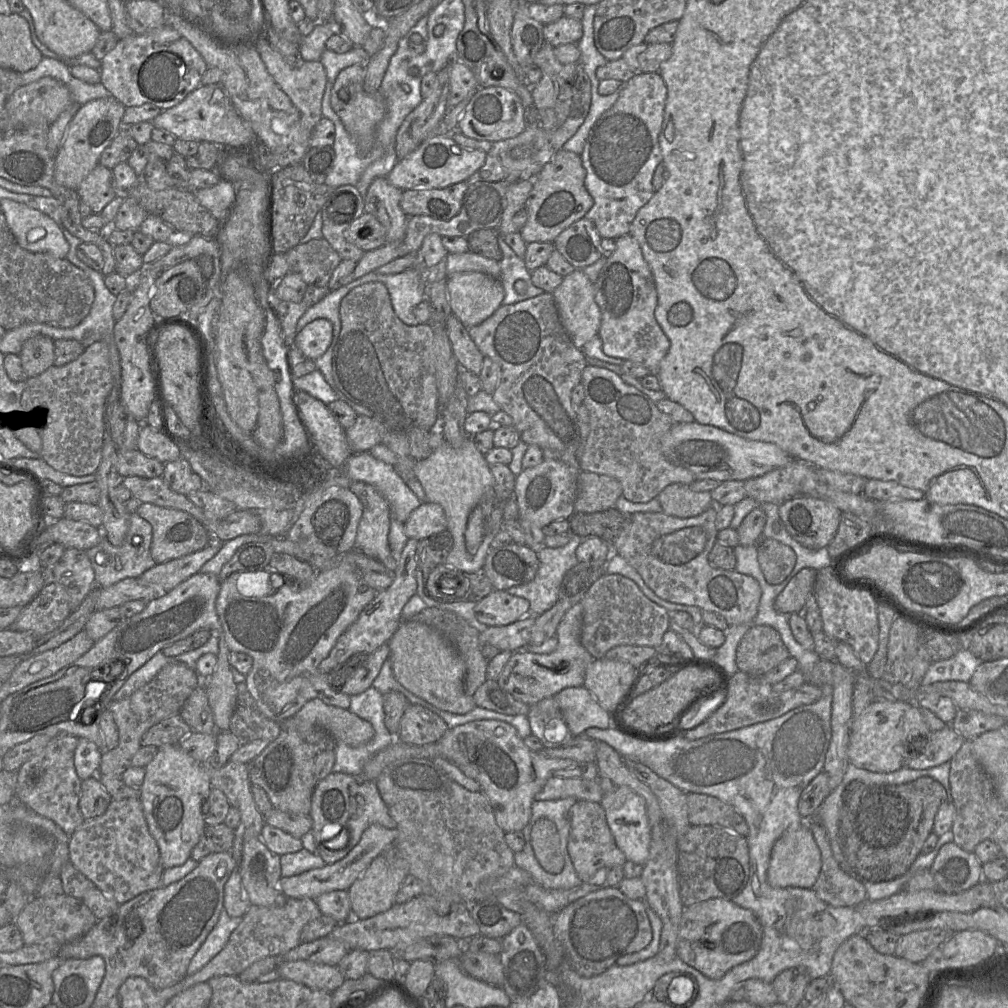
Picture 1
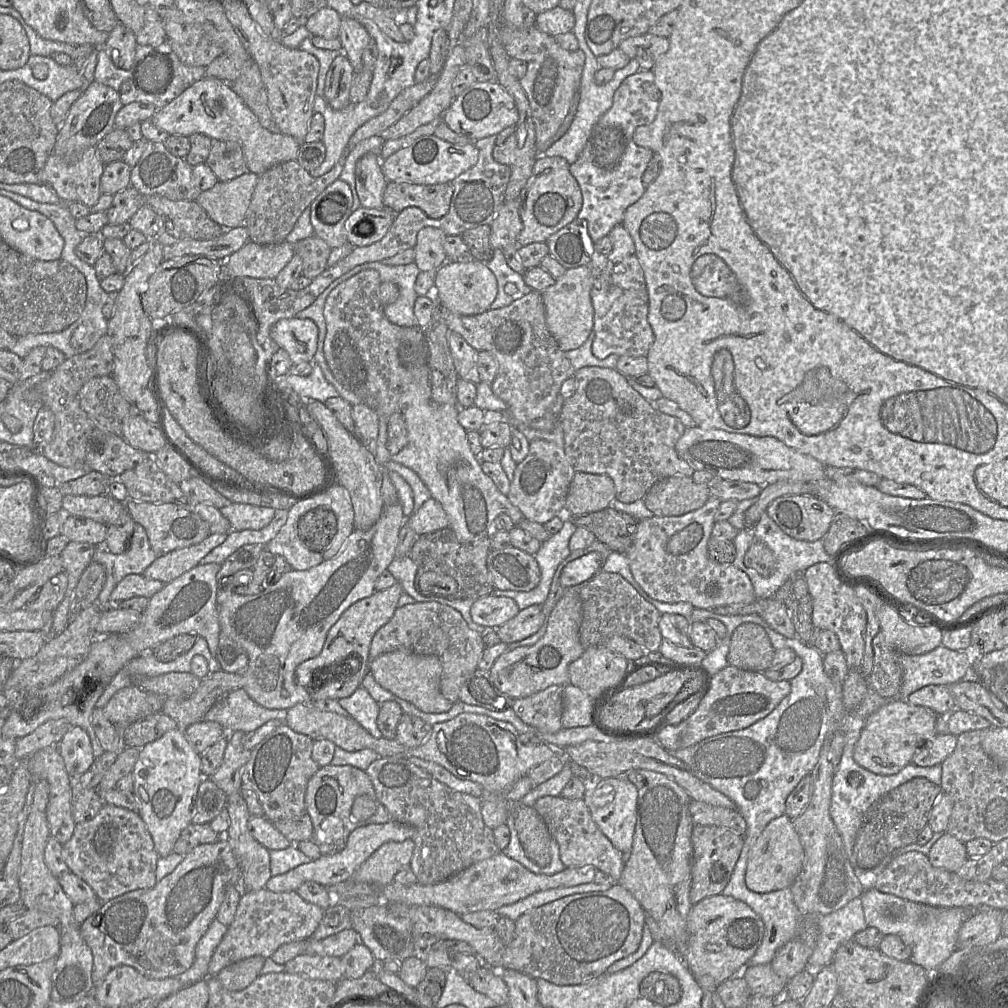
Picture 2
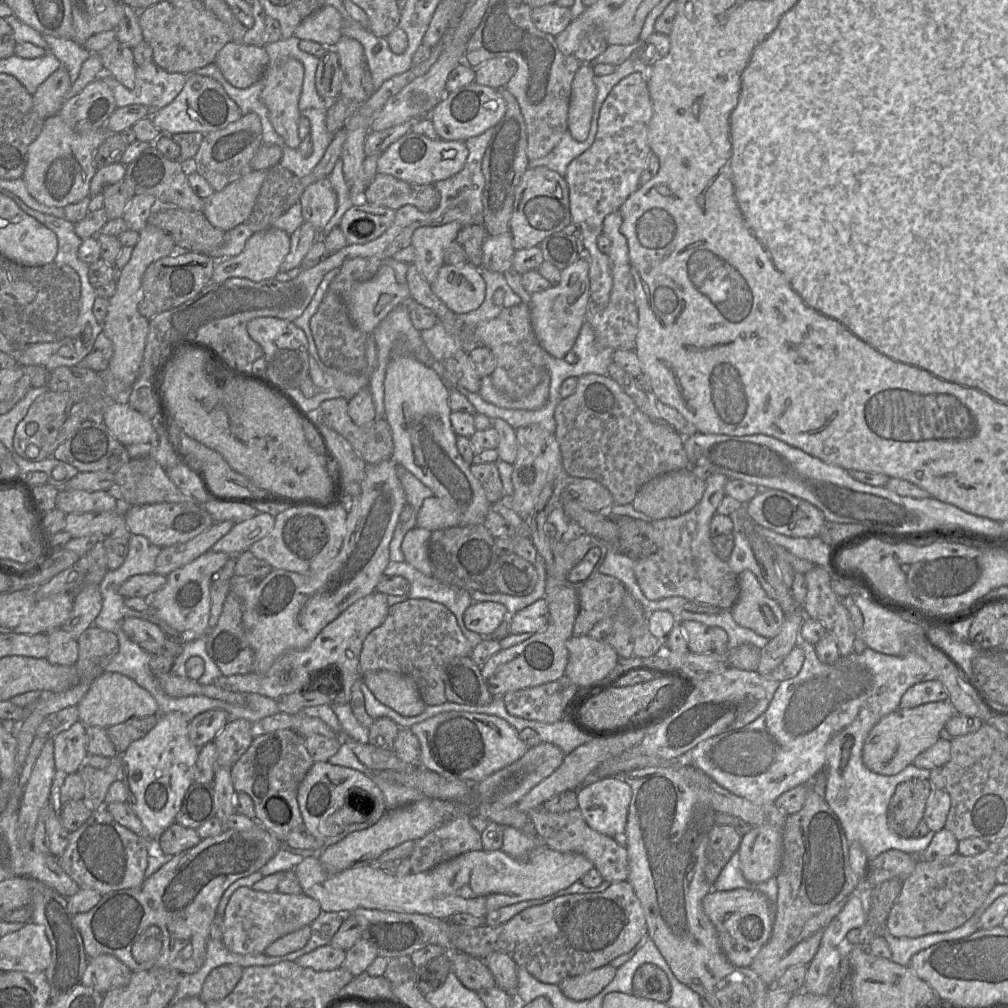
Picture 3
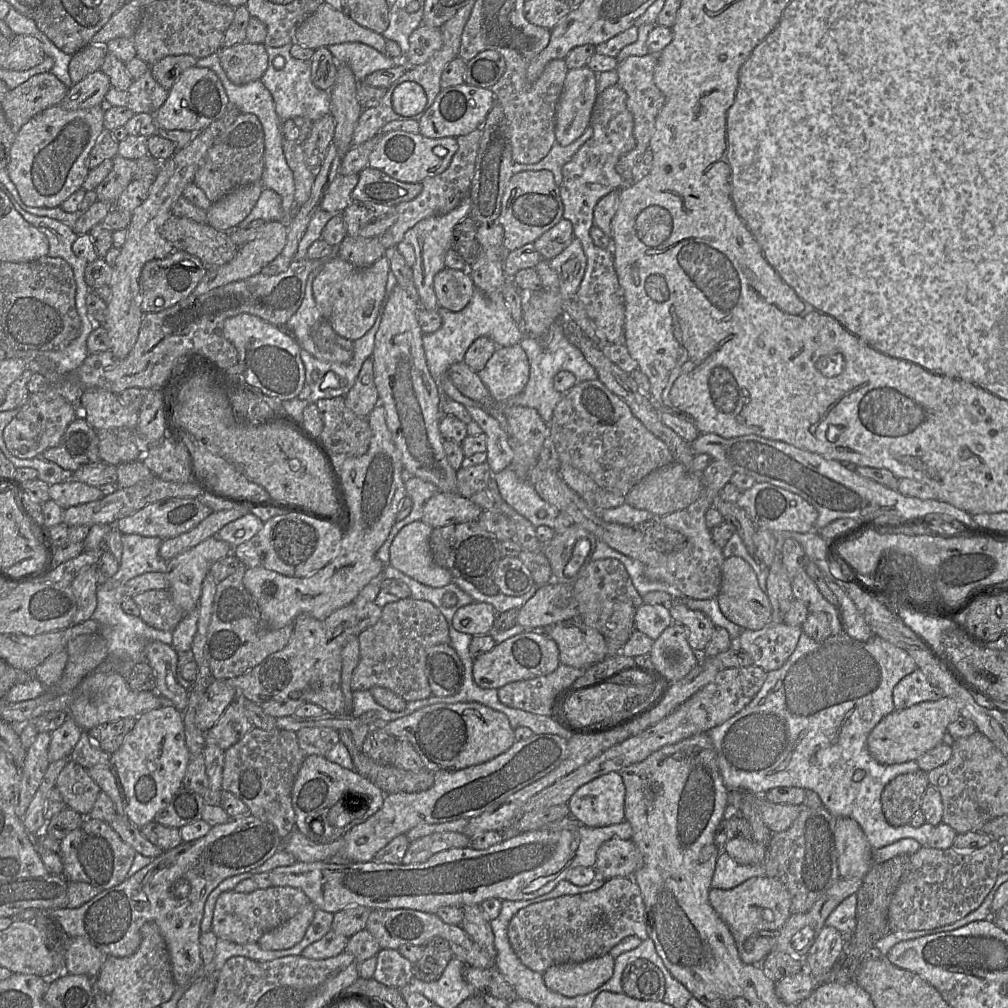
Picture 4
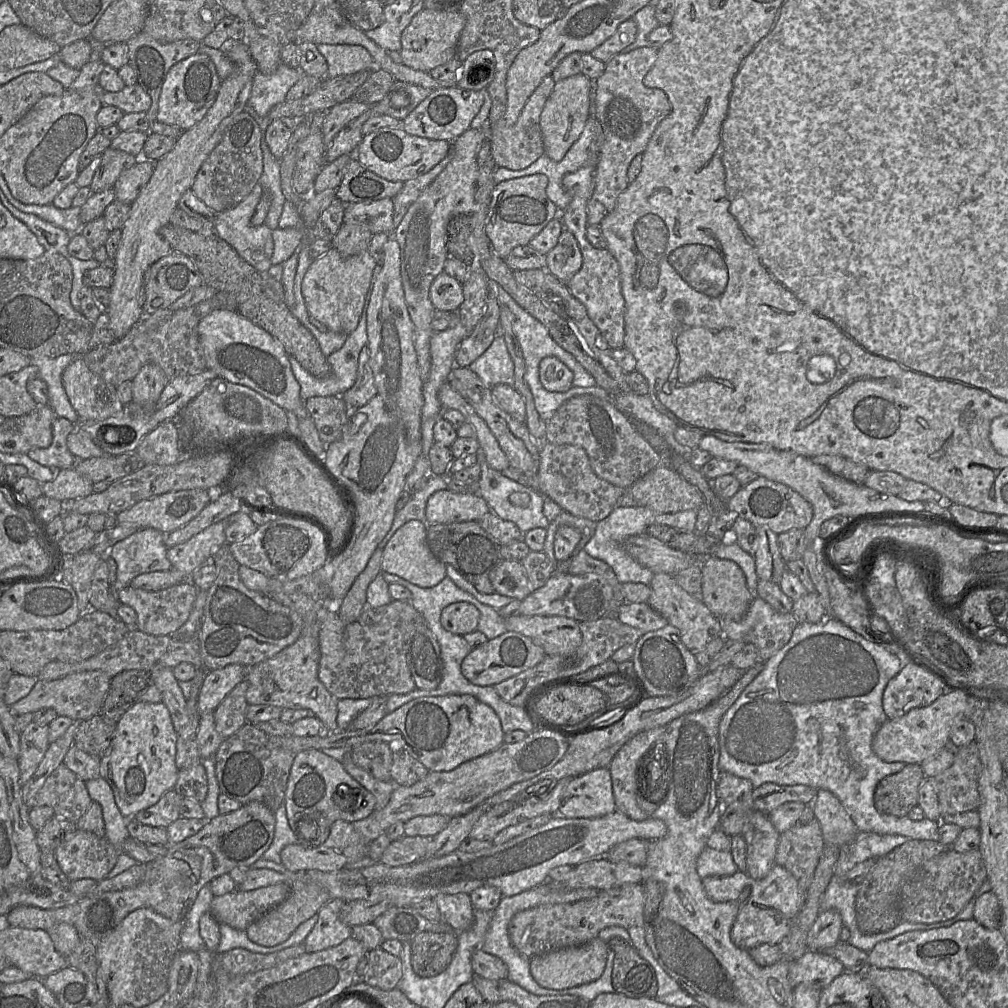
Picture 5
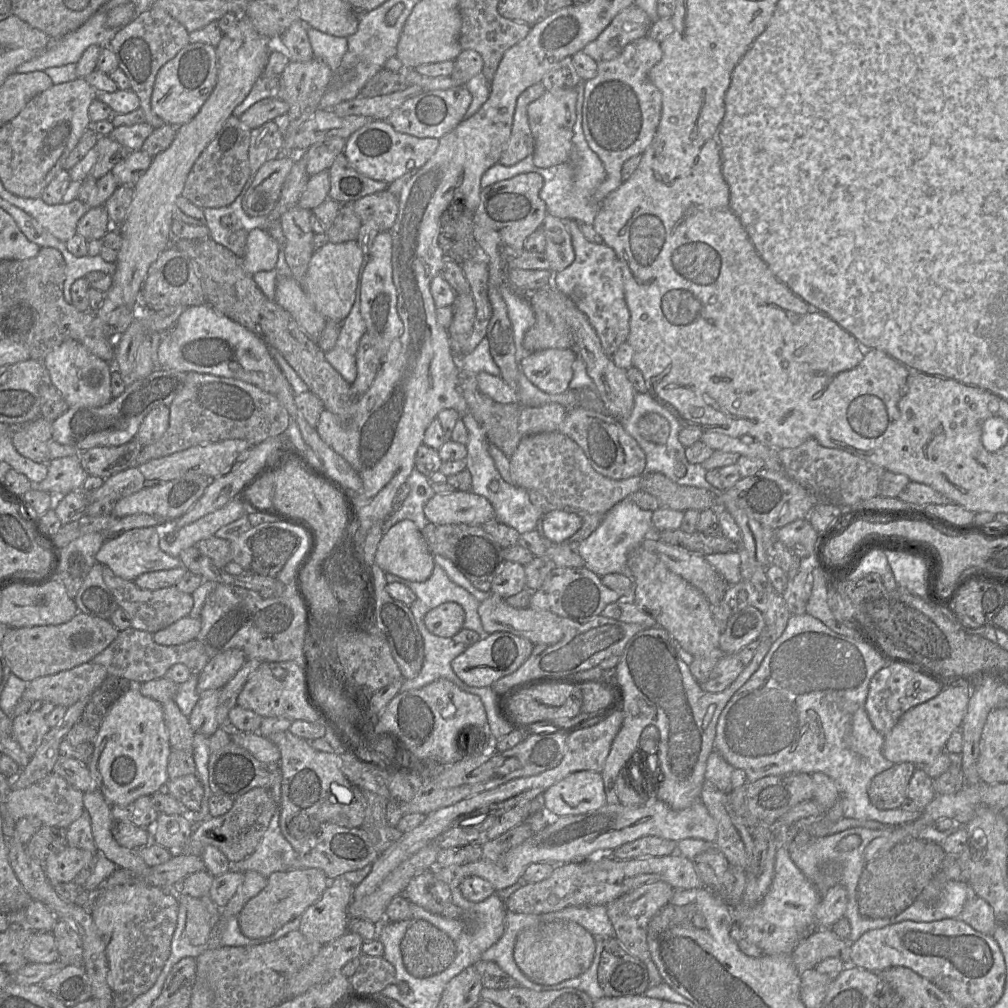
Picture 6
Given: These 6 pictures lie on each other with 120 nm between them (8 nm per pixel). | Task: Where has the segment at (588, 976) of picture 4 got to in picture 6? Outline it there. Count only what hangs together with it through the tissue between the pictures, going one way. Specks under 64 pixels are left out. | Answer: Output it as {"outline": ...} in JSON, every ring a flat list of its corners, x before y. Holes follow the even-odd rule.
{"outline":[[554,920,531,925,516,938,513,957,523,974,540,985,554,985,583,974,595,954,594,936,575,922]]}

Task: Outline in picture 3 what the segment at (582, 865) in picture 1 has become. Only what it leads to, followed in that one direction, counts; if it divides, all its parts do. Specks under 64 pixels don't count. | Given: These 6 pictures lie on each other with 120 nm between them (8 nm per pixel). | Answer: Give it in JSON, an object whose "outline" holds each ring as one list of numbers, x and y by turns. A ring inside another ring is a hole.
{"outline":[[541,805,531,809,527,814,531,819,535,834,550,849,585,856,593,863,594,868,599,871,603,879,610,883,628,879,629,865,626,847,621,846,612,837,590,828,578,808,562,813,552,813]]}

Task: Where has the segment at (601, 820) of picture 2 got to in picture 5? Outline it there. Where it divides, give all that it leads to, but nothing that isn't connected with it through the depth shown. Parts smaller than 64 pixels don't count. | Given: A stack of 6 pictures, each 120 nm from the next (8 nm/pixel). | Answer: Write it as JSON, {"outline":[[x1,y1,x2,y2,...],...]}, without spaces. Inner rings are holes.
{"outline":[[608,767,598,768,570,780,555,816,597,818,616,810]]}

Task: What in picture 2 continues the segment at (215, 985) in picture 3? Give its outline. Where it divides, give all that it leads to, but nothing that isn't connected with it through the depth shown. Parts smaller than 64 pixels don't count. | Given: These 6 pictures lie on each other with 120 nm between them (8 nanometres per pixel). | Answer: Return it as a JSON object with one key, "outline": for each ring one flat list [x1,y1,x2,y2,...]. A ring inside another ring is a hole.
{"outline":[[252,956,222,969,216,978,229,991,240,991,248,987,260,974,265,963,262,956]]}

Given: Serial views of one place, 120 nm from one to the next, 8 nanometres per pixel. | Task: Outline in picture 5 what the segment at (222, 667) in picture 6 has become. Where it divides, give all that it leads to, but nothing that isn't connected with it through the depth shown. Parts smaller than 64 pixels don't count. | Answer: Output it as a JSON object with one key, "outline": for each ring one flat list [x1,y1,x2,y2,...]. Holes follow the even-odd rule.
{"outline":[[230,664,207,672,198,695,200,716,213,713,227,694,245,679,246,670,240,664]]}

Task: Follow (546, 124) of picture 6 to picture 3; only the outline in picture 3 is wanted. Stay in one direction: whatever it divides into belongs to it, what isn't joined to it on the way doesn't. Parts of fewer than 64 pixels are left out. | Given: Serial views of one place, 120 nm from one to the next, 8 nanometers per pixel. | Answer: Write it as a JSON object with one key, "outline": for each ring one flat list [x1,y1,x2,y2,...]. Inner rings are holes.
{"outline":[[582,63,573,82,568,111,568,131,577,141,584,141,589,133,597,96,594,72,590,63]]}

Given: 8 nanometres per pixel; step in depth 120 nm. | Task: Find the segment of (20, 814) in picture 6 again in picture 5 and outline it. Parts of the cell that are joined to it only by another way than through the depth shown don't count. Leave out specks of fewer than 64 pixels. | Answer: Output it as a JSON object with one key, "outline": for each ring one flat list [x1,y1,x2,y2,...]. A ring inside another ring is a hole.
{"outline":[[62,763,47,778,28,807,49,806,56,817,76,823,92,802,86,782]]}

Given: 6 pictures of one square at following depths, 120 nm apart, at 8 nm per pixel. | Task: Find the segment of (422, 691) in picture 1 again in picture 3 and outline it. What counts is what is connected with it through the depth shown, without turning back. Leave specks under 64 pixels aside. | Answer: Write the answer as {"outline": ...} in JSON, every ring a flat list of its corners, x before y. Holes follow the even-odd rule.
{"outline":[[375,670,365,673,363,681,378,701,402,716,419,715,427,707,415,680,409,676]]}

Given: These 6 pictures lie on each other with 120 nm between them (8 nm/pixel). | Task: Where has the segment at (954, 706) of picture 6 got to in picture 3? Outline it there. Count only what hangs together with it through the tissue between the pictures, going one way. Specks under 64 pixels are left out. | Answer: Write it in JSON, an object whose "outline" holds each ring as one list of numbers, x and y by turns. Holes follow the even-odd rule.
{"outline":[[949,699,921,704,913,708,898,708,884,716,868,733,863,748,862,760,872,771,882,775,893,775,920,753,931,747,939,738,947,721,956,714]]}

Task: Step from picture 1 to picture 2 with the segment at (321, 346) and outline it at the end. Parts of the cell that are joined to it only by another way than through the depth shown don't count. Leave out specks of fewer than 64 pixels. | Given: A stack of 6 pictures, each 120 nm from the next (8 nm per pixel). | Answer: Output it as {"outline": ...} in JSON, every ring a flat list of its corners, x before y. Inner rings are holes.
{"outline":[[282,319,270,330,270,337,285,350,293,365,314,362,318,344,318,327,310,319]]}

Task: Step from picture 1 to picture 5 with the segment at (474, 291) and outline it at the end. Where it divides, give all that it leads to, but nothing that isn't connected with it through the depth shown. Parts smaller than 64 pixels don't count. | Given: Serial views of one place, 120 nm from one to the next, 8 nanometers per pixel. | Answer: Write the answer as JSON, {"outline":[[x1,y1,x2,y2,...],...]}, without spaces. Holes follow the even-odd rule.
{"outline":[[441,272,430,286,430,300,436,310,457,312,464,300,463,284]]}

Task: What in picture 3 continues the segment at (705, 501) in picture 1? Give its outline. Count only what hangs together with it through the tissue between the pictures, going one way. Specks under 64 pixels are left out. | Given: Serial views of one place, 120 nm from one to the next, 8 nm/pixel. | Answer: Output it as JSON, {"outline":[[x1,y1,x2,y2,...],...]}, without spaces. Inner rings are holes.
{"outline":[[688,467,662,474,648,481,638,490,631,504,635,510,653,520,677,517,689,512,699,503,705,488,706,479,698,478]]}

